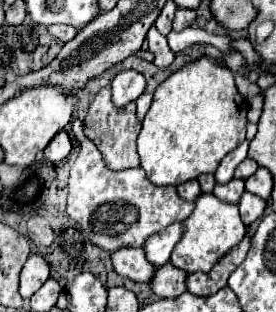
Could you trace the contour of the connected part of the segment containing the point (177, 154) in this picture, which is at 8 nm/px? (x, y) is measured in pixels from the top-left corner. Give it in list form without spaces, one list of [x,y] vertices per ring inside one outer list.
[[[200,57],[186,63],[166,81],[162,81],[154,93],[154,101],[142,122],[137,138],[137,152],[140,167],[154,185],[178,185],[196,179],[202,173],[214,173],[224,155],[228,155],[246,137],[246,99],[238,93],[234,83],[234,73],[220,67],[218,61],[210,57]]]

